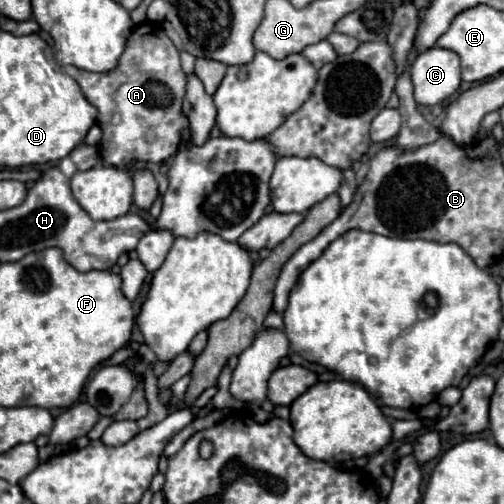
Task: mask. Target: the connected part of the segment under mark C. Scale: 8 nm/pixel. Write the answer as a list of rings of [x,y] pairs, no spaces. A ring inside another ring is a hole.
[[[432,47],[416,57],[410,77],[416,103],[436,105],[458,91],[462,83],[460,57],[454,51]]]

